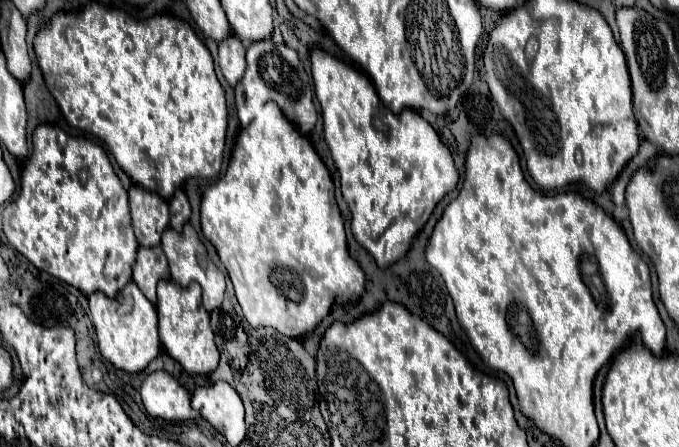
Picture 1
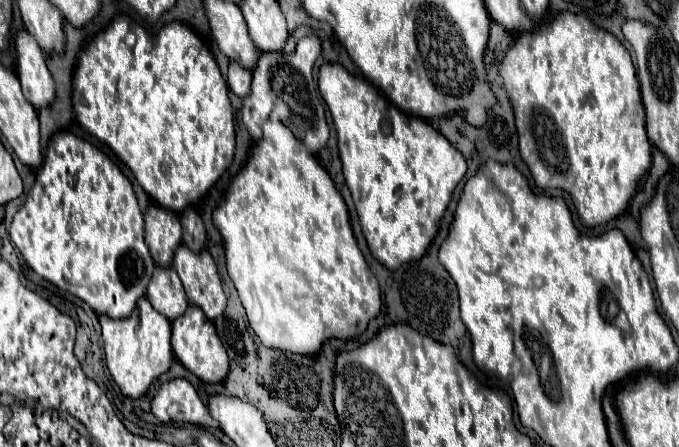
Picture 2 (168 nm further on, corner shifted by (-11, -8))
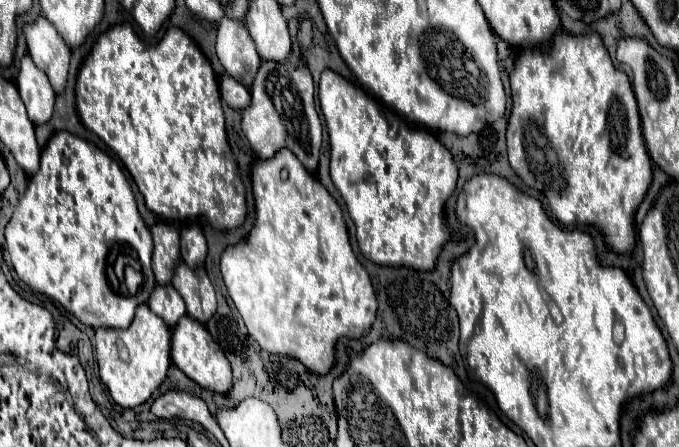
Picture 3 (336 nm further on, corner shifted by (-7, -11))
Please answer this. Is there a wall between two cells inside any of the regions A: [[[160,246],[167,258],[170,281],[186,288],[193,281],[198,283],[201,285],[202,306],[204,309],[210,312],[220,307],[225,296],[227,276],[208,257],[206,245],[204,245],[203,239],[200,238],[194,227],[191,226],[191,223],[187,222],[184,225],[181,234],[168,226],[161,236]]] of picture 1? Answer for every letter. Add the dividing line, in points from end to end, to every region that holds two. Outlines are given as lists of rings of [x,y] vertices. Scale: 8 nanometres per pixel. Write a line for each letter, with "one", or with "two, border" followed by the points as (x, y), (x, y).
A: one

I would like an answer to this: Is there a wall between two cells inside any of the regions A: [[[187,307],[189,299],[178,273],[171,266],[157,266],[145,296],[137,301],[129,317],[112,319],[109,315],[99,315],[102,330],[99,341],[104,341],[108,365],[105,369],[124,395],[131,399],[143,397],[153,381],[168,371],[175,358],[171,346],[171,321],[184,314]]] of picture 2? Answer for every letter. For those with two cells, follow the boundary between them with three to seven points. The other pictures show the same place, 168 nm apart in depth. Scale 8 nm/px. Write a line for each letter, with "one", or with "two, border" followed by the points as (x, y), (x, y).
A: two, border (145, 295), (149, 303), (170, 321)

